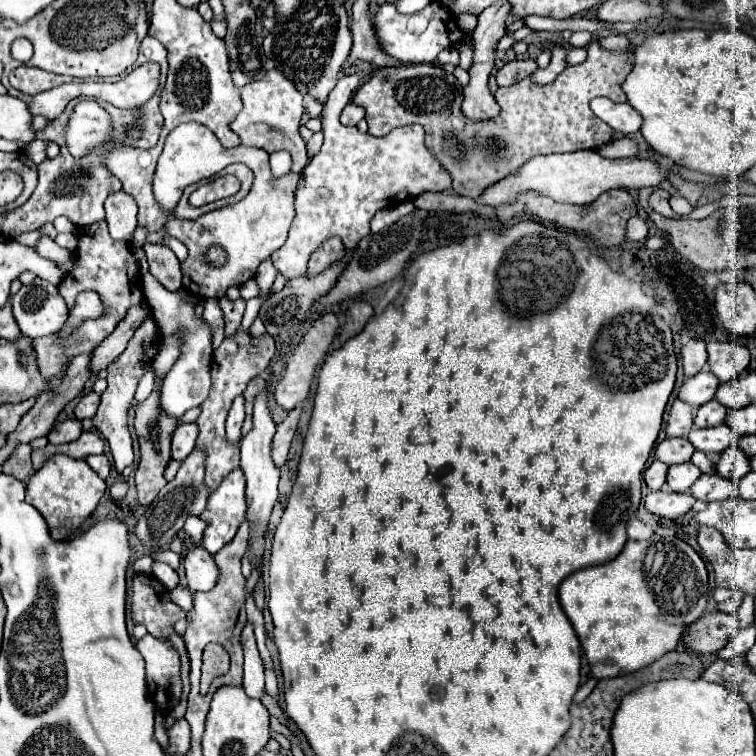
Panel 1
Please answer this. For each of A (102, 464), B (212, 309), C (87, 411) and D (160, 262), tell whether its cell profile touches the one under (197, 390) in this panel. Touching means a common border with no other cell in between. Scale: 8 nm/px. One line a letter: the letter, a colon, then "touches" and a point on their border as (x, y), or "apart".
A: apart
B: touches (211, 332)
C: apart
D: touches (162, 284)

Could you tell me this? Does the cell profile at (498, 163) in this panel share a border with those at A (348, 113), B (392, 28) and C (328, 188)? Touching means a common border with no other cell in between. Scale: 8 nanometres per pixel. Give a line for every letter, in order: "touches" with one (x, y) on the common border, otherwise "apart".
A: touches (362, 108)
B: touches (419, 63)
C: touches (425, 145)

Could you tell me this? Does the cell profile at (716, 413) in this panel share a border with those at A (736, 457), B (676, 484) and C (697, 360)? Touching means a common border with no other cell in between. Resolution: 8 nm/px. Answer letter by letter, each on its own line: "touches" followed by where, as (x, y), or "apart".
A: apart
B: apart
C: apart

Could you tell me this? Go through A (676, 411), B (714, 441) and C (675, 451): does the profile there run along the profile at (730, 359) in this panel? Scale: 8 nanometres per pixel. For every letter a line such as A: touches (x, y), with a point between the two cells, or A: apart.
A: apart
B: apart
C: apart

